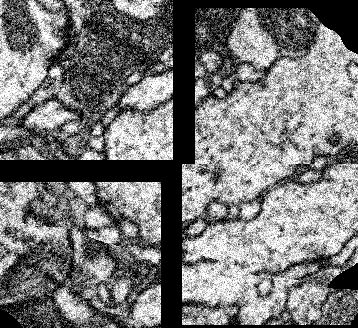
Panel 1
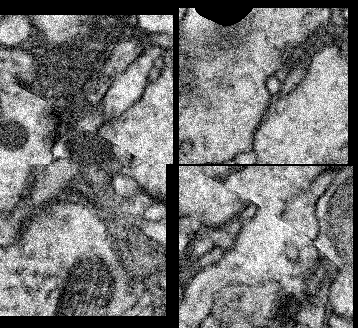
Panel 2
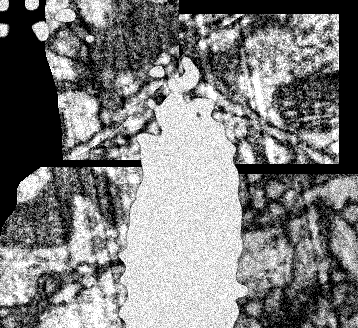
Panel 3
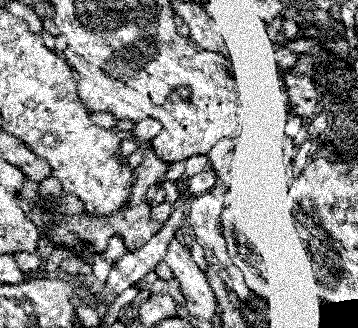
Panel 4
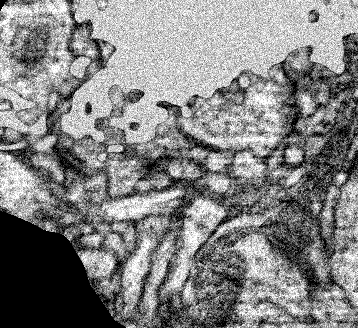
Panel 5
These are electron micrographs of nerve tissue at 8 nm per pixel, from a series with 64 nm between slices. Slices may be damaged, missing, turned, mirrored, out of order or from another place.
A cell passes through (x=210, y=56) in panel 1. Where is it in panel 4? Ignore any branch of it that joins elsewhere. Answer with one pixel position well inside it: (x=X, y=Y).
(x=265, y=7)

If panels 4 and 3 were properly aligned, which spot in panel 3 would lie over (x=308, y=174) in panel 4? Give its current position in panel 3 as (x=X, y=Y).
(x=249, y=92)

